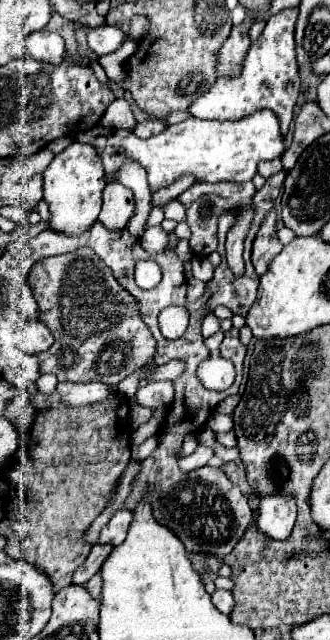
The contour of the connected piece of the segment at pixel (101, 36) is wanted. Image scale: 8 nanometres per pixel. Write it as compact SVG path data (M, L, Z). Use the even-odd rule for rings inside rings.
M100 26L88 32L88 46L98 56L116 52L124 42L126 42L126 34L116 26Z

